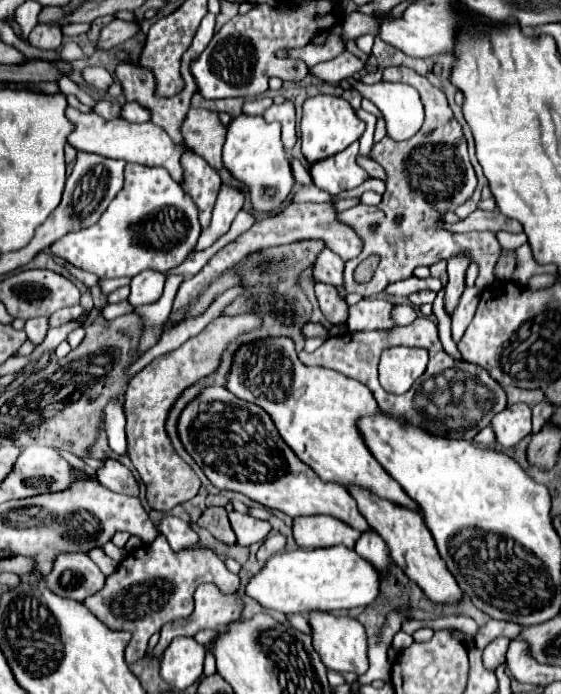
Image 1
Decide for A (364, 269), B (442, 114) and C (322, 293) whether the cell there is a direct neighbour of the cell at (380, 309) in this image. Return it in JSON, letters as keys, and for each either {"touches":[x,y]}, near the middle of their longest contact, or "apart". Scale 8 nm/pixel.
{"A":"apart","B":{"touches":[371,296]},"C":{"touches":[349,314]}}

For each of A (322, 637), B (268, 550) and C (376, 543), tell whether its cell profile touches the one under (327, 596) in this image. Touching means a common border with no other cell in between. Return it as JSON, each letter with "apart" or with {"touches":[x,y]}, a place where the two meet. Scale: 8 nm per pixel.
{"A":{"touches":[326,611]},"B":{"touches":[273,555]},"C":{"touches":[368,561]}}

